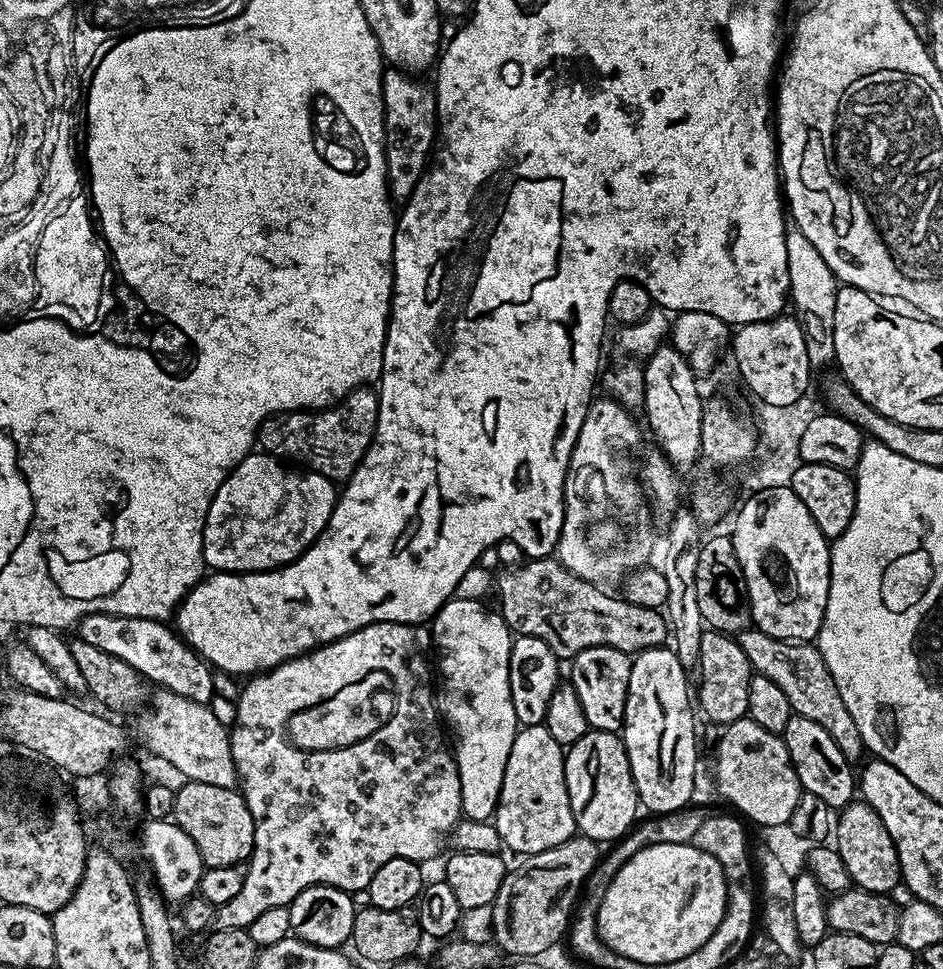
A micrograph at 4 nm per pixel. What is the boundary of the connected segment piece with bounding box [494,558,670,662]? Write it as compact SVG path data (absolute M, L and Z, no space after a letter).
M532 558L519 566L508 566L494 580L495 595L500 595L498 611L513 633L521 636L542 638L550 650L564 662L571 661L582 650L594 646L610 646L629 654L644 652L647 648L658 648L669 639L670 625L663 611L632 604L627 598L611 596L611 591L578 578L556 558Z

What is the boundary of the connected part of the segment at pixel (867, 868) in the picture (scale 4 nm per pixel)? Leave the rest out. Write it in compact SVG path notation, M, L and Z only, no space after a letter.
M853 802L839 809L834 820L834 847L842 862L846 862L846 870L850 870L850 878L855 887L888 894L893 891L891 888L895 884L901 883L896 843L892 841L890 834L886 834L882 818L878 818L870 805Z

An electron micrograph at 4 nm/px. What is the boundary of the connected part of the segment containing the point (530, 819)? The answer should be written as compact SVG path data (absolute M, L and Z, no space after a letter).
M530 724L517 731L514 746L510 746L510 758L506 758L506 774L502 778L502 790L494 817L500 843L505 849L520 852L521 857L533 856L542 854L542 850L550 850L550 846L562 846L562 842L577 835L574 810L570 810L570 794L566 790L564 777L565 755L565 749L554 742L550 730L546 730L543 724Z

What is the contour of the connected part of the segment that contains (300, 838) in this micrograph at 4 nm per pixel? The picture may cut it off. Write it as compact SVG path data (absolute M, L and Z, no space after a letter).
M378 622L324 644L304 656L282 662L277 668L253 675L245 683L249 684L241 690L240 701L236 704L236 725L233 723L230 728L230 754L234 758L239 791L254 822L254 846L252 855L246 861L246 882L242 882L242 890L238 890L230 902L215 909L216 928L247 929L250 922L254 922L254 918L259 918L264 911L287 908L302 890L315 884L334 886L349 894L363 893L370 886L370 878L374 878L378 866L390 862L390 858L425 862L434 859L443 850L444 844L446 848L452 829L462 819L462 782L458 778L453 749L444 745L444 736L440 733L442 720L438 715L434 692L432 696L434 672L428 669L428 648L430 652L432 647L432 633L427 627Z

